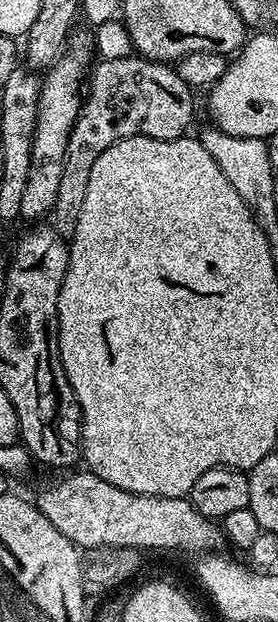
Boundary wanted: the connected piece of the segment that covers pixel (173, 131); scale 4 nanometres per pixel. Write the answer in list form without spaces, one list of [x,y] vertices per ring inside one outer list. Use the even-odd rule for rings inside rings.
[[[133,55],[126,59],[97,60],[91,66],[80,114],[70,131],[66,147],[66,167],[62,167],[62,183],[58,183],[58,199],[50,214],[51,220],[56,220],[54,228],[61,237],[70,239],[78,227],[78,215],[82,215],[82,202],[86,200],[86,183],[90,179],[90,167],[98,163],[98,155],[102,155],[102,151],[127,137],[149,137],[169,141],[185,136],[191,130],[188,128],[192,125],[192,112],[196,109],[192,95],[194,89],[179,78],[171,64],[162,61],[149,61],[147,57]]]

